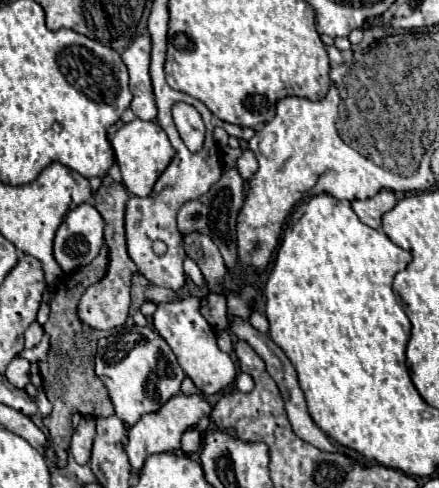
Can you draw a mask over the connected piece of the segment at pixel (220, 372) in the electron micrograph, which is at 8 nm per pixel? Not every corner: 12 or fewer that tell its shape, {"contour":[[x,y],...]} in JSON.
{"contour":[[196,297],[160,303],[154,327],[204,395],[234,381]]}

